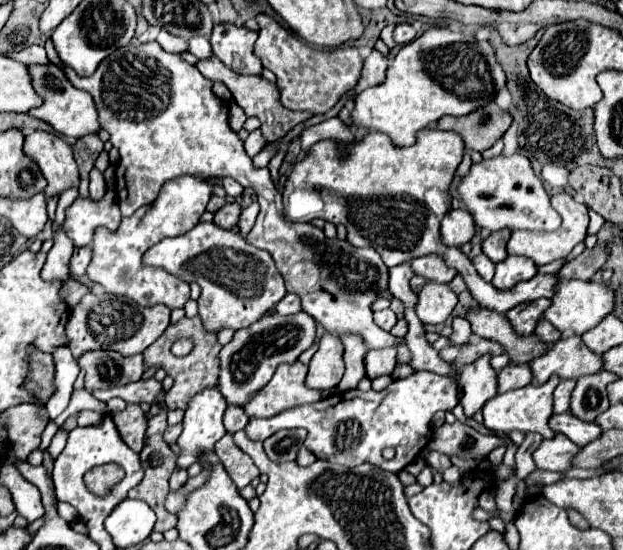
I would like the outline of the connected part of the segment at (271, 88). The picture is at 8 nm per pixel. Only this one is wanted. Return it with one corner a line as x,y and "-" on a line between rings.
209,57
209,59
199,59
197,65
195,65
203,77
211,79
211,81
221,81
227,85
227,89
231,91
235,103
239,107
243,107
245,115
247,117
259,117
261,121
261,133
267,141
277,141
281,137
285,137
295,125
307,121
311,117
311,113
301,113
301,111
289,111
281,105
279,101
279,89
277,85
265,81
261,75
239,75
239,73
233,73
231,69
225,69
225,65
221,65
221,61
217,61
217,57

